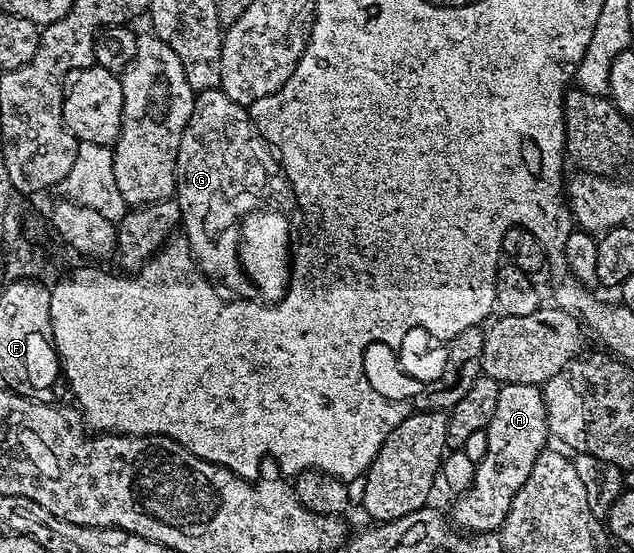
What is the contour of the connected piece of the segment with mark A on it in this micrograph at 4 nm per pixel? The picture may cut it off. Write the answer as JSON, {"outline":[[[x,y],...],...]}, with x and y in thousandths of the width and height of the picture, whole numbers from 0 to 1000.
{"outline":[[[793,694],[784,716],[784,745],[767,774],[770,808],[765,825],[749,837],[743,881],[722,895],[715,944],[730,962],[781,962],[792,953],[809,911],[809,897],[834,868],[847,825],[864,805],[863,747],[852,700],[834,694]]]}

